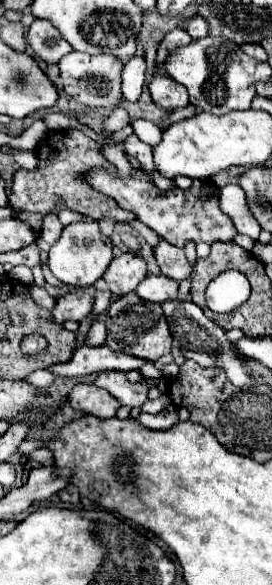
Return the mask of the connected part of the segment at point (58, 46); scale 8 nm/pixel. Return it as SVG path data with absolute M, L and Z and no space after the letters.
M36 19L28 29L28 45L46 63L58 63L64 55L72 51L70 43L60 35L60 31L46 19Z

